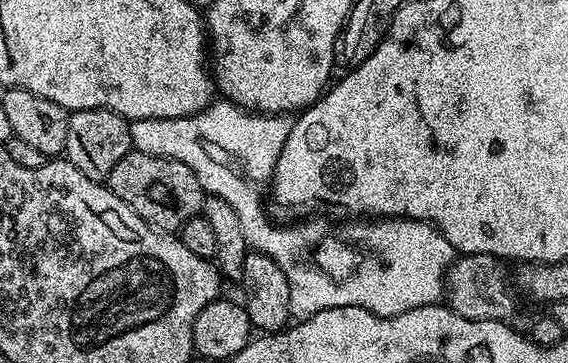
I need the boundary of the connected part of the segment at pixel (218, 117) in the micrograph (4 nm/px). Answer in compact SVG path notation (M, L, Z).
M225 98L215 99L202 111L184 118L144 118L130 125L130 143L133 151L156 158L168 158L184 162L200 182L203 193L219 196L240 217L244 238L253 251L262 252L288 278L290 314L295 321L312 318L320 310L332 310L336 306L360 306L377 316L399 316L420 306L439 303L446 286L446 272L456 259L454 248L432 224L425 220L399 220L397 218L358 218L353 222L338 222L333 228L326 220L306 218L294 222L291 228L273 224L266 217L262 195L267 195L274 178L276 162L288 134L292 134L295 117L290 114L263 114L248 112Z

